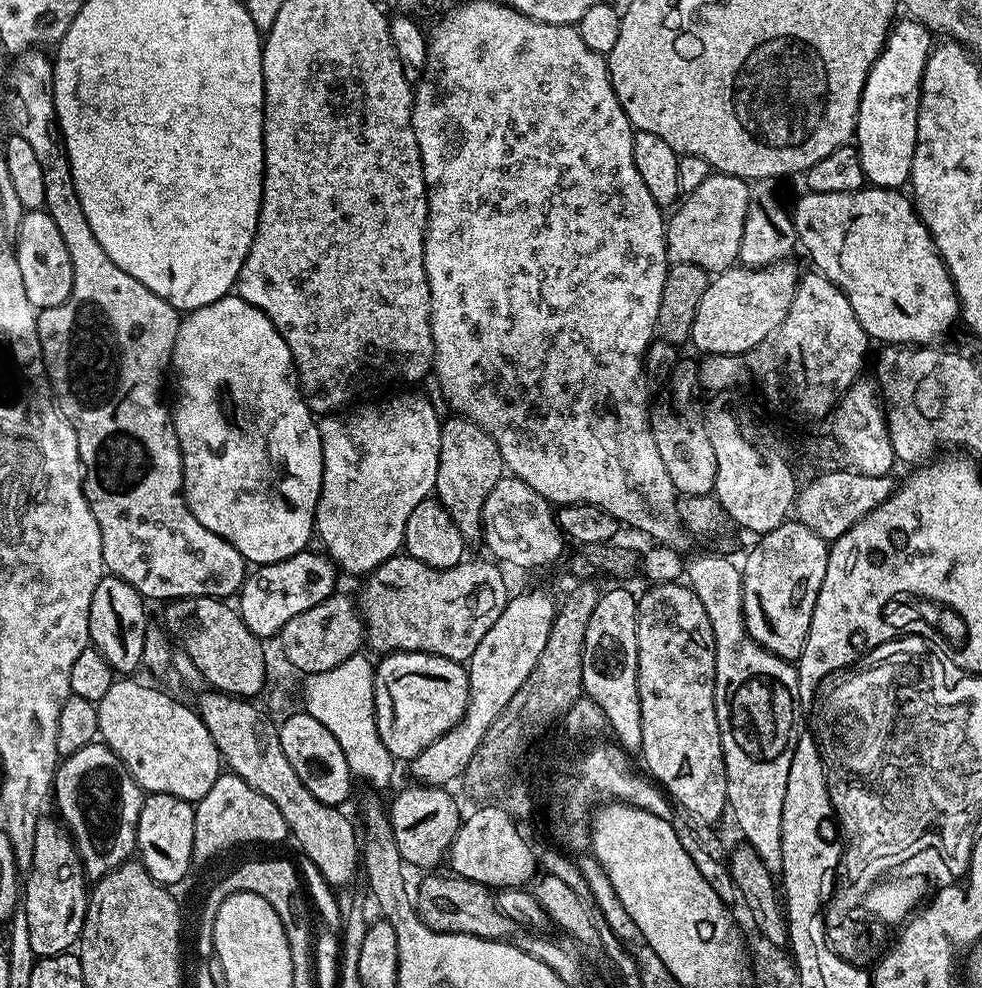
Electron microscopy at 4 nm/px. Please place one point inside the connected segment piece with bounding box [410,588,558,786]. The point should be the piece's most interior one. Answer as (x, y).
(508, 652)

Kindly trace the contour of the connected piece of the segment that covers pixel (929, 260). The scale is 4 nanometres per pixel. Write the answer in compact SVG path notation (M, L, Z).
M865 186L859 192L813 192L808 190L805 193L805 196L796 204L796 212L791 213L791 218L796 223L799 239L802 241L802 248L804 244L809 258L816 263L813 264L815 271L822 273L848 295L848 301L850 306L854 306L854 314L858 318L862 330L866 330L866 334L873 341L881 340L881 345L884 346L932 346L940 342L940 339L955 326L956 320L958 324L962 316L962 309L960 298L956 295L956 284L940 256L939 249L932 241L932 235L929 234L924 221L920 219L915 203L903 191L894 188Z

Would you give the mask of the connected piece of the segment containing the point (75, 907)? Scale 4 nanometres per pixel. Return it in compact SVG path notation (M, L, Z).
M41 818L34 834L34 862L22 888L22 907L30 930L30 945L36 958L57 956L79 941L88 913L90 884L72 833L59 819Z

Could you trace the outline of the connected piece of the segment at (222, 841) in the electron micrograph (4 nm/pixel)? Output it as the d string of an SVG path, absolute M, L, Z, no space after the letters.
M221 774L195 809L192 855L197 861L212 860L235 844L276 844L290 836L282 814L278 814L278 806L266 794L258 794L242 778L231 774Z

